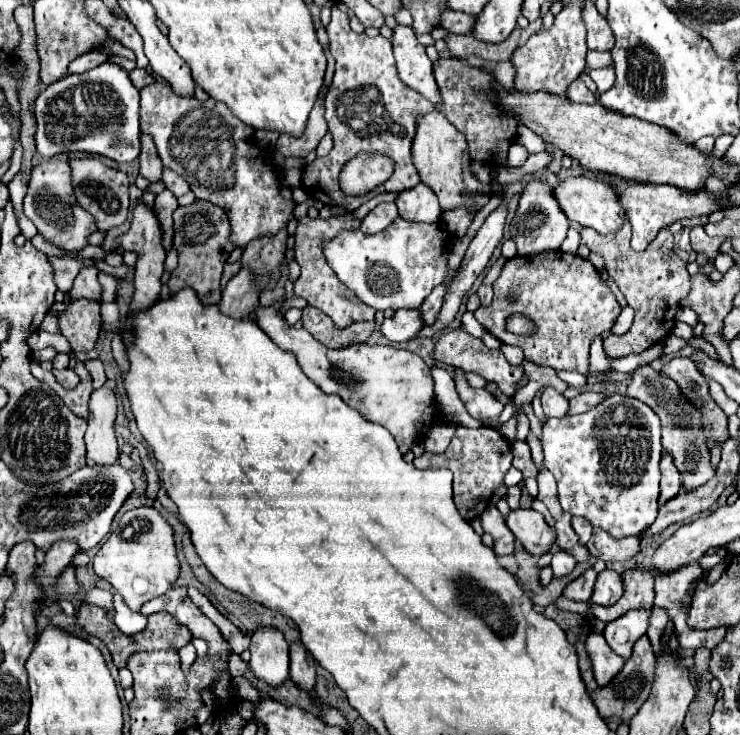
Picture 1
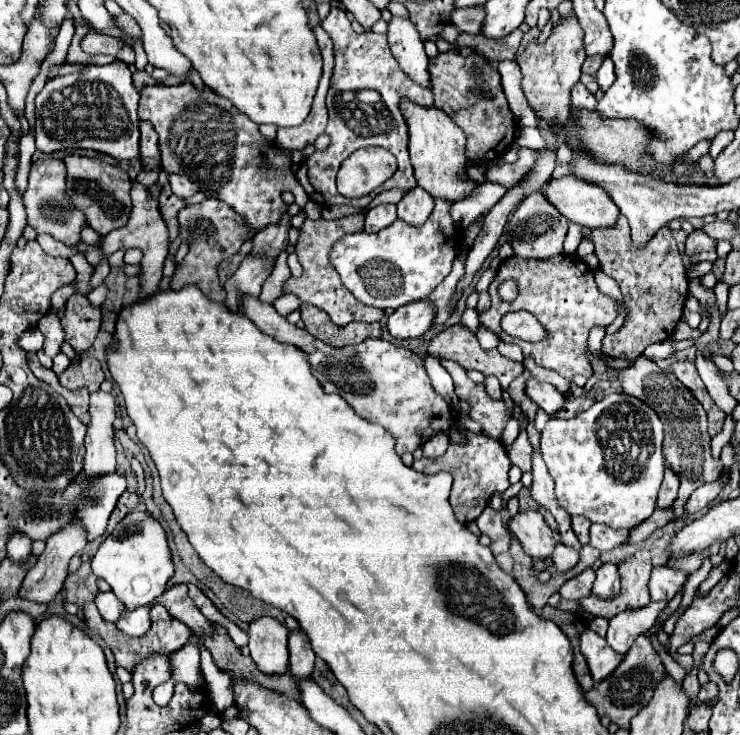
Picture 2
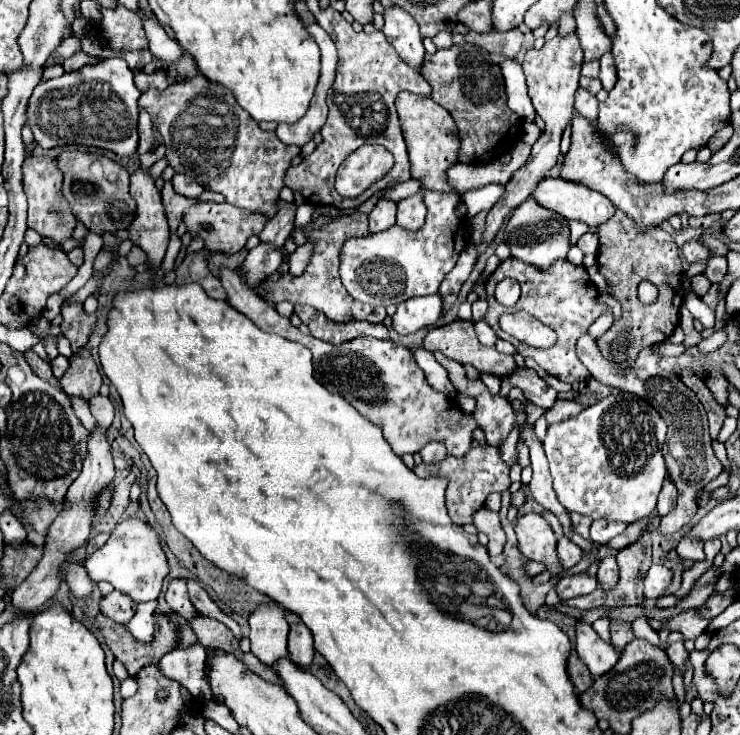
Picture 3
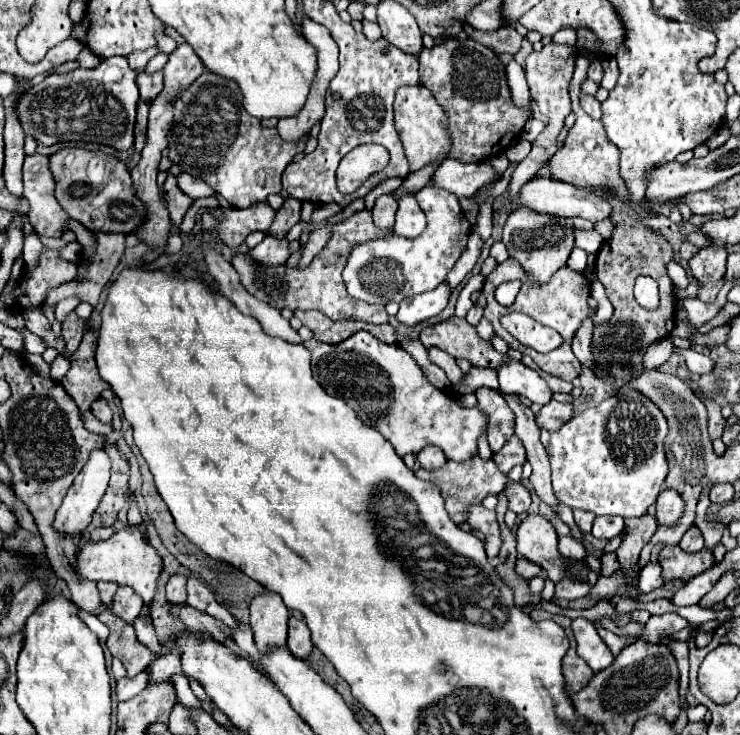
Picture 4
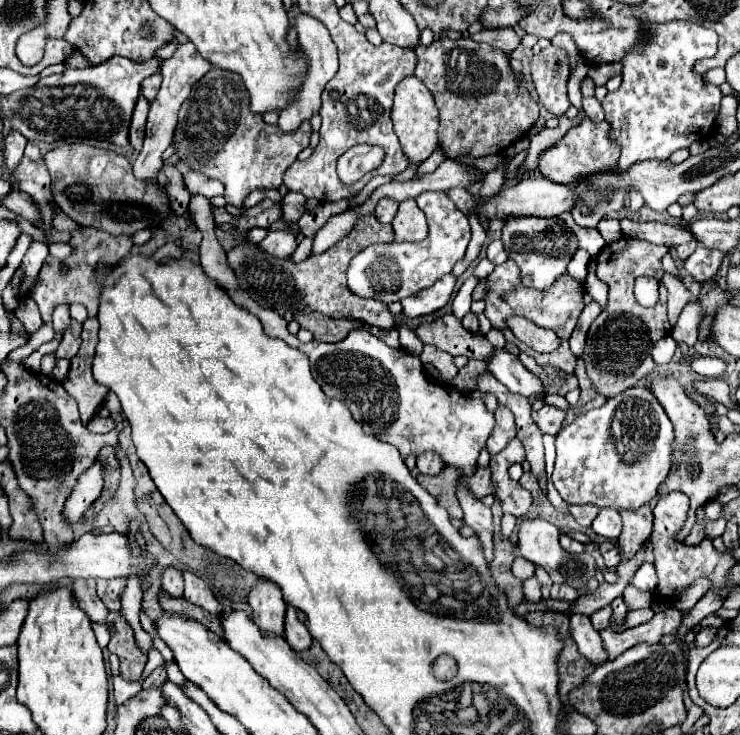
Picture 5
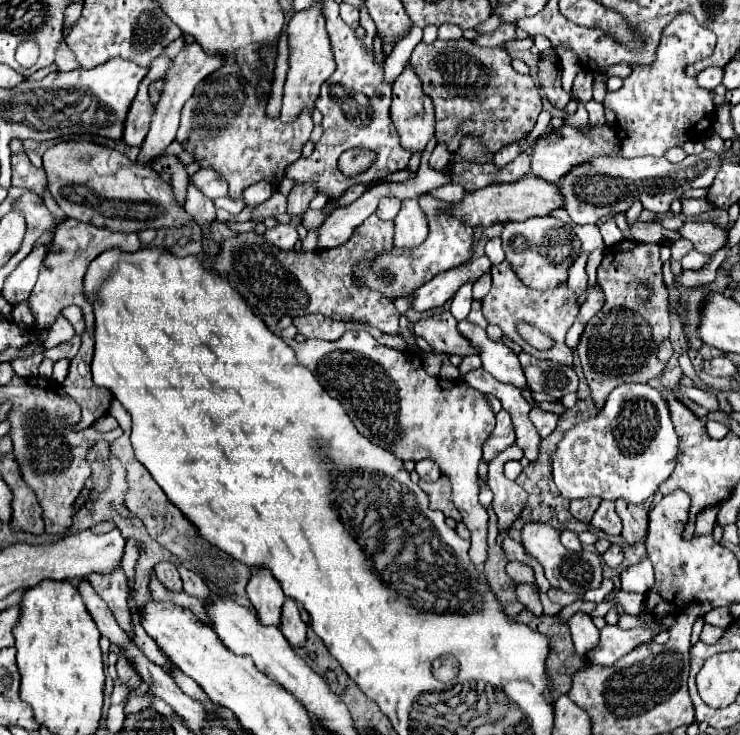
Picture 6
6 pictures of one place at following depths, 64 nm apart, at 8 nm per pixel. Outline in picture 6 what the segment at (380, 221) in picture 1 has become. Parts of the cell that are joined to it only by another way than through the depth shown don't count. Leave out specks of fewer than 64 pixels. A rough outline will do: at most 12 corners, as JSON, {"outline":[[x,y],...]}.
{"outline":[[382,198],[376,210],[380,220],[394,220],[400,200]]}

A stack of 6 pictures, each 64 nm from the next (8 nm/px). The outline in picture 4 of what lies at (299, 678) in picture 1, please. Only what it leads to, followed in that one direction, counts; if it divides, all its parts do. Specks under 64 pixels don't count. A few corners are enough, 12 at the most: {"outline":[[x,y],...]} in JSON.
{"outline":[[288,620],[288,650],[296,658],[310,656],[308,626],[302,620]]}

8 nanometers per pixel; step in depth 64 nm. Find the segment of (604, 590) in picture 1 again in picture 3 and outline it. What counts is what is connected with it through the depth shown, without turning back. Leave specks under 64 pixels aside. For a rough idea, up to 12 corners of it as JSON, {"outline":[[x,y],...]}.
{"outline":[[616,558],[600,560],[596,580],[600,590],[618,584]]}

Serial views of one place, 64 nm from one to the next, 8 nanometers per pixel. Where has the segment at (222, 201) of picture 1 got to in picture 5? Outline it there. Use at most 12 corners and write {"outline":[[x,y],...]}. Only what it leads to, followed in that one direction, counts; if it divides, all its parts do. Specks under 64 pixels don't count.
{"outline":[[212,68],[178,110],[176,154],[242,208],[310,142],[248,112]]}

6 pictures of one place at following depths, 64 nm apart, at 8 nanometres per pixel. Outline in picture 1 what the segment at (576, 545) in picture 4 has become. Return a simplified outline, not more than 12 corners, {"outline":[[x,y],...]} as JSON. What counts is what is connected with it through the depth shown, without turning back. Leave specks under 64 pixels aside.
{"outline":[[568,552],[554,554],[550,566],[556,578],[574,570],[576,560]]}

